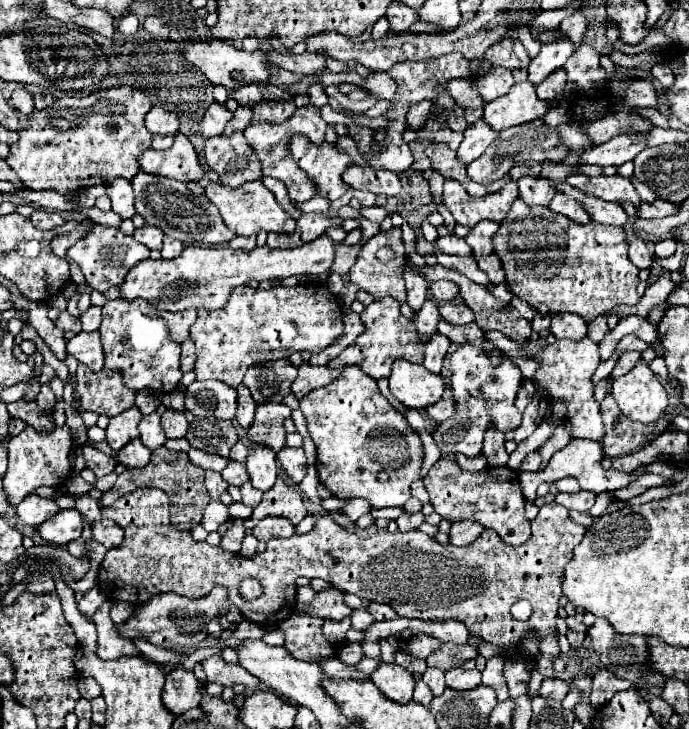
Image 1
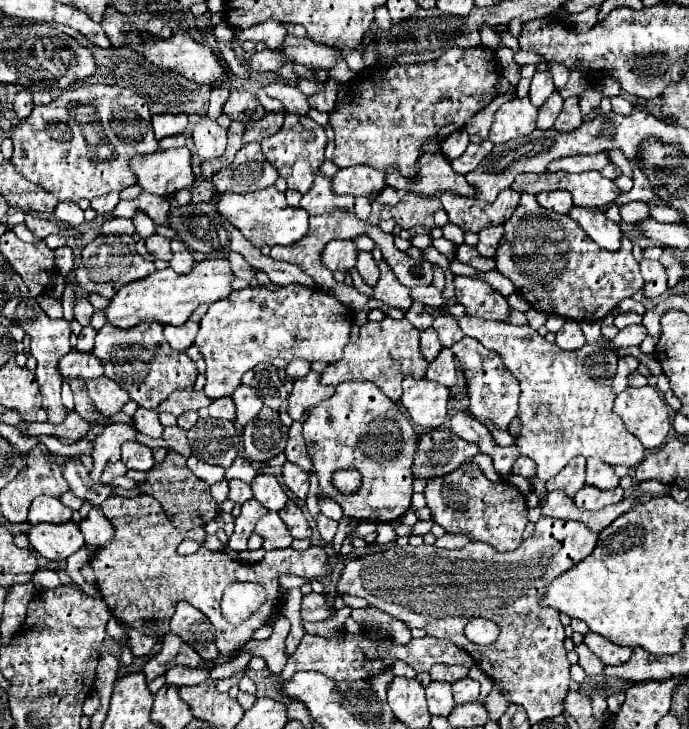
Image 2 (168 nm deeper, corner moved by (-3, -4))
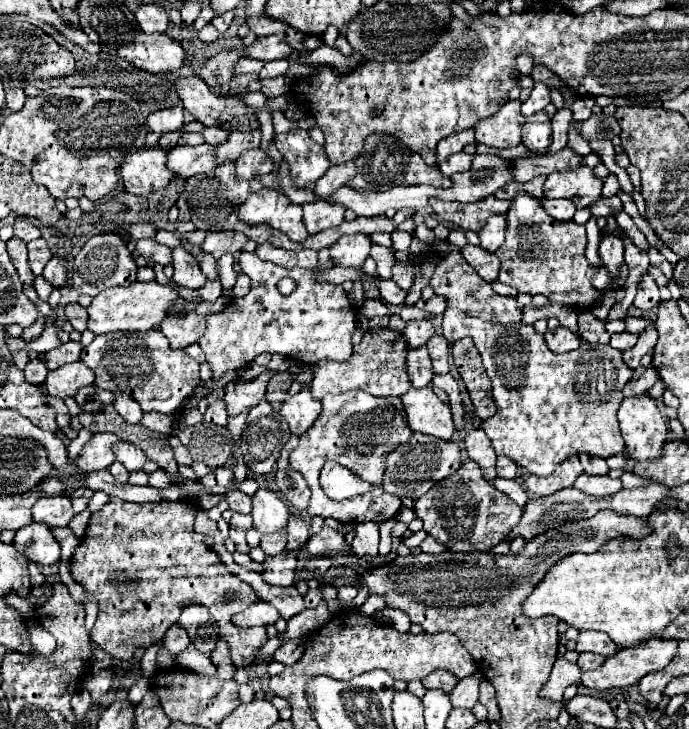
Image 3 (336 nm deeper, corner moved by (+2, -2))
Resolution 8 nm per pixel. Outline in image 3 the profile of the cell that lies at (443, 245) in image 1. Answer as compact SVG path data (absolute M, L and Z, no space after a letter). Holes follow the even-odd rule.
M464 245L462 249L462 257L476 269L476 273L480 277L484 277L486 281L496 281L496 275L498 275L498 257L494 253L488 253L480 247L474 247L474 245Z

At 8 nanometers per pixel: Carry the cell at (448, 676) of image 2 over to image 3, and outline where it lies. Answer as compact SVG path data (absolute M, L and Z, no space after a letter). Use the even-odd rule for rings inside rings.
M438 669L436 673L422 679L422 685L426 689L442 689L444 693L450 693L456 687L456 683L458 683L458 679L452 677L452 673L448 673L444 669Z

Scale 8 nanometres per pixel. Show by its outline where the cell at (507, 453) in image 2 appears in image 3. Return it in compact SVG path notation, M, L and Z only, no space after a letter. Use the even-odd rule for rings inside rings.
M472 429L464 437L464 447L466 447L468 457L482 467L484 479L494 481L494 477L496 477L496 453L492 449L492 443L488 441L488 435L482 429Z

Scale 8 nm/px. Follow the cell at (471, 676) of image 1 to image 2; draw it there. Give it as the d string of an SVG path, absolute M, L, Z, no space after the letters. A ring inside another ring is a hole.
M471 677L459 679L457 683L453 683L453 697L457 705L475 703L479 699L479 681L473 681Z

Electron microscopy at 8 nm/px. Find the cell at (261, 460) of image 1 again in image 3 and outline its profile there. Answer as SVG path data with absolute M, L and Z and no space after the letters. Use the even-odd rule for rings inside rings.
M260 487L252 497L252 519L254 527L260 533L272 533L272 531L284 531L288 521L288 507L280 499L280 495L272 489Z

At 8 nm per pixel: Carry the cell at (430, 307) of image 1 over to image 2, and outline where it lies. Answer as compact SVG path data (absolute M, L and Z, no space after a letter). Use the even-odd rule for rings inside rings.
M433 327L429 331L421 331L421 355L425 357L425 361L431 363L439 353L441 345L437 343L437 331L433 331Z

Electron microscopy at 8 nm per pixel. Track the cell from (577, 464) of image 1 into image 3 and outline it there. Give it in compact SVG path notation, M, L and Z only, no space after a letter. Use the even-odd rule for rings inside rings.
M582 453L580 463L584 467L584 473L588 473L588 475L608 475L608 465L600 457L592 457L592 455Z

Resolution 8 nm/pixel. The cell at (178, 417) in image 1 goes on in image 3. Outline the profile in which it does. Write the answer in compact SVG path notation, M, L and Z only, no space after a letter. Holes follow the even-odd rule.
M170 435L168 441L170 441L172 449L174 449L174 457L176 457L176 461L178 461L180 465L192 465L192 459L190 459L186 447L180 443L180 439L178 439L176 435Z

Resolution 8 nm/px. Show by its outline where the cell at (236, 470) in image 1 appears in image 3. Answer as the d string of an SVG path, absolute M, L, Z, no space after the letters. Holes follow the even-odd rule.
M224 491L224 499L230 503L232 511L240 511L240 513L250 513L252 511L252 497L242 493L242 491Z

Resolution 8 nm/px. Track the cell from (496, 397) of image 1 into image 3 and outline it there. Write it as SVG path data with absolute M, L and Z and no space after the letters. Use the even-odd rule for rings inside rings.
M414 433L406 445L394 449L386 459L384 473L384 489L398 497L422 497L434 483L452 475L460 465L462 451L456 441L436 441L436 437L428 437L424 433Z

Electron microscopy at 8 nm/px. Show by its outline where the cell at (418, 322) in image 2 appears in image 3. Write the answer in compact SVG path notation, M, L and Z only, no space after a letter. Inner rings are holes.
M414 319L414 321L408 321L402 335L408 343L410 349L416 349L416 347L422 347L426 345L426 341L434 335L434 325L430 319Z

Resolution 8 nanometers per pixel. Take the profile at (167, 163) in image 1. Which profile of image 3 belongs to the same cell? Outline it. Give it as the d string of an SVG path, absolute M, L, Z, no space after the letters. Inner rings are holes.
M162 147L128 153L120 165L124 189L136 197L150 197L170 185L172 171L166 167L168 151Z

